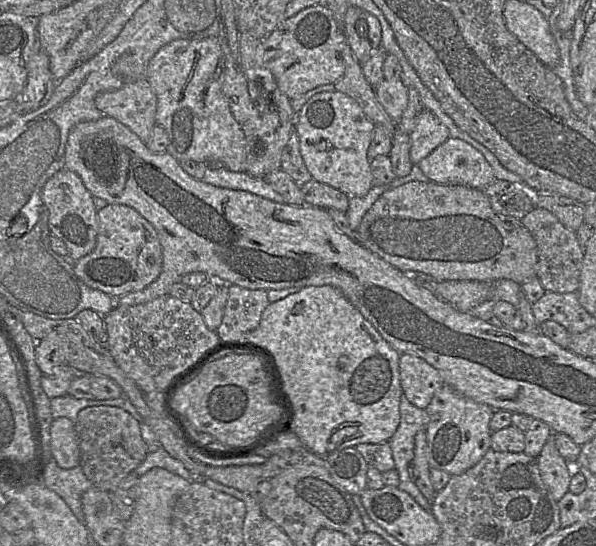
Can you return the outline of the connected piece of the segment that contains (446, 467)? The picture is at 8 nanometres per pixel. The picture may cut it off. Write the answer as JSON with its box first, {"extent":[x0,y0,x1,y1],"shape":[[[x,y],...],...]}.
{"extent":[425,385,495,476],"shape":[[[443,385],[425,411],[429,416],[426,432],[428,461],[432,468],[451,476],[461,475],[476,465],[491,448],[489,424],[495,410],[489,405],[475,402]]]}

